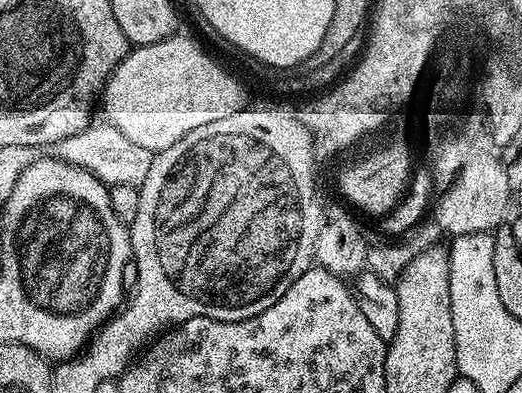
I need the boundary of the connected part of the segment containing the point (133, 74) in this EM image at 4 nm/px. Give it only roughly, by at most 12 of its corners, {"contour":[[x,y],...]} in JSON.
{"contour":[[194,40],[129,50],[103,122],[153,153],[245,106]]}

